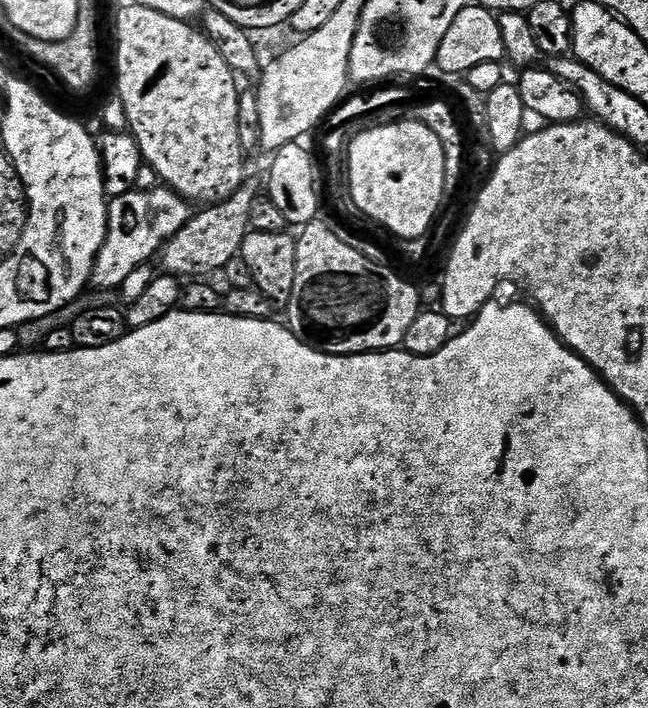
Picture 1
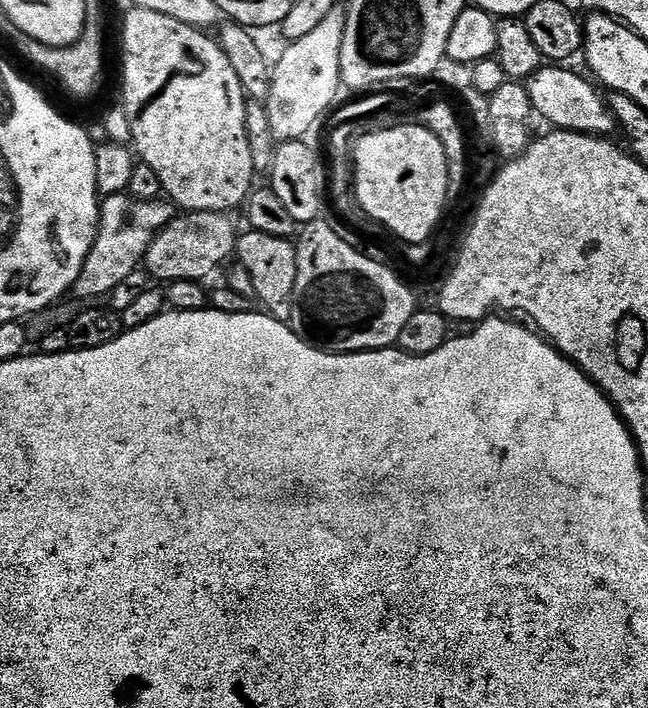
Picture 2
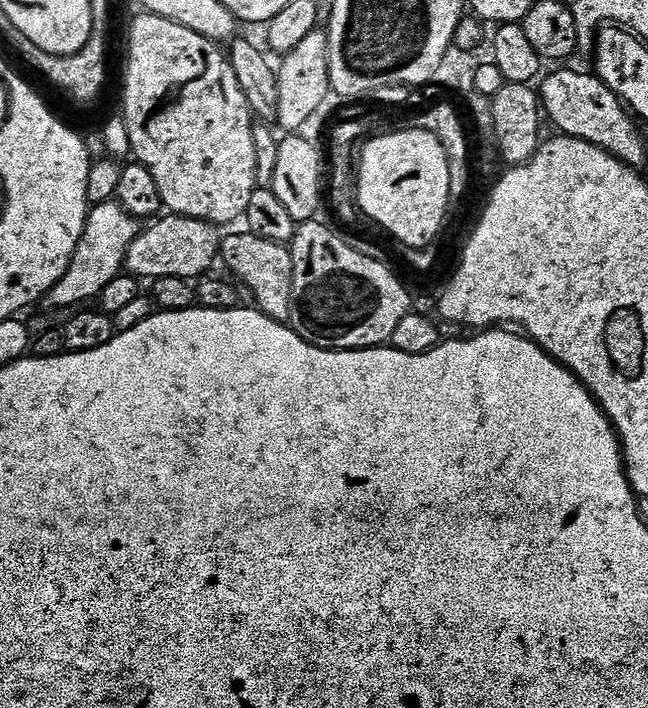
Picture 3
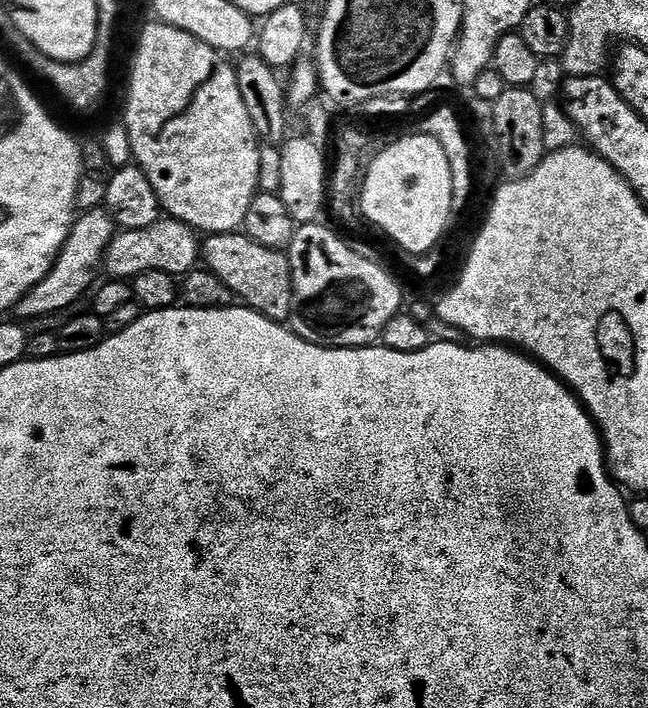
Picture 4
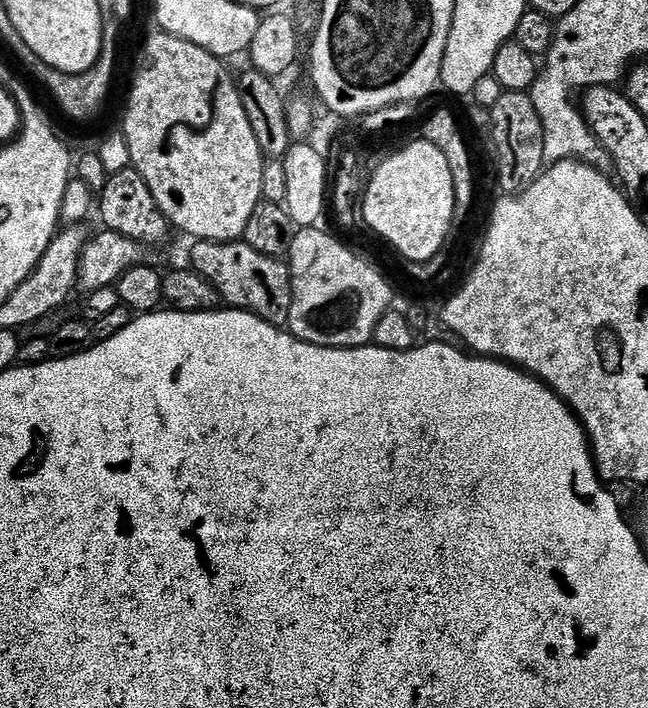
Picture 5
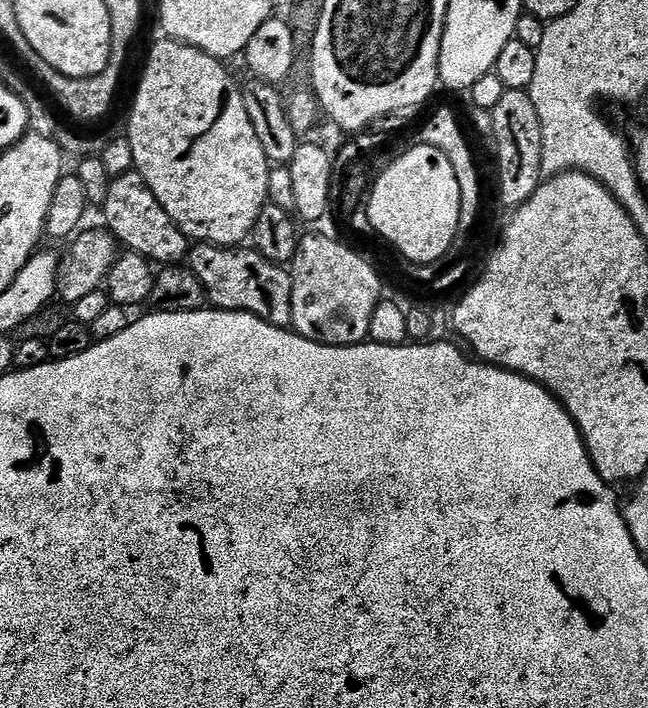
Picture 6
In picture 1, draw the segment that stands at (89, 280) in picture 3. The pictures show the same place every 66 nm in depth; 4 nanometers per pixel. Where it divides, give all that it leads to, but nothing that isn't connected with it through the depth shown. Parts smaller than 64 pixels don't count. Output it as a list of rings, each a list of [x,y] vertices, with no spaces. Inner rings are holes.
[[[167,186],[150,190],[133,190],[114,196],[108,202],[108,233],[102,250],[98,250],[91,283],[100,288],[116,288],[132,276],[139,264],[144,264],[163,249],[194,215],[194,208],[184,197]]]

